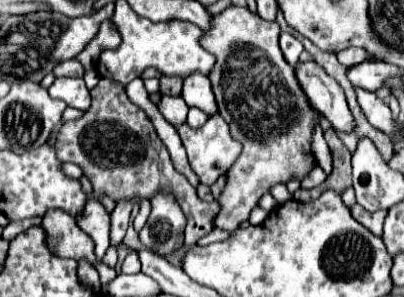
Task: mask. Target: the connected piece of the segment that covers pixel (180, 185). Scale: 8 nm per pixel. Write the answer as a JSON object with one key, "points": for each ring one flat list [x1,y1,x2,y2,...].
{"points":[[101,77,99,83,91,89,91,99,93,103,81,119,65,121,61,125,55,143,59,161,69,161,83,169,83,175,93,185,91,197,97,201,101,197,111,197,113,201,121,201,123,197,127,197,127,201,135,203,137,197,149,201,155,193,167,191,175,195,179,207,187,217,187,245,195,245,201,237,211,233,211,219,219,211,217,201,201,201,187,177,173,169,167,147,163,145,163,141,159,141,151,119,141,107,129,101,129,97,125,95,125,87,117,81]]}

